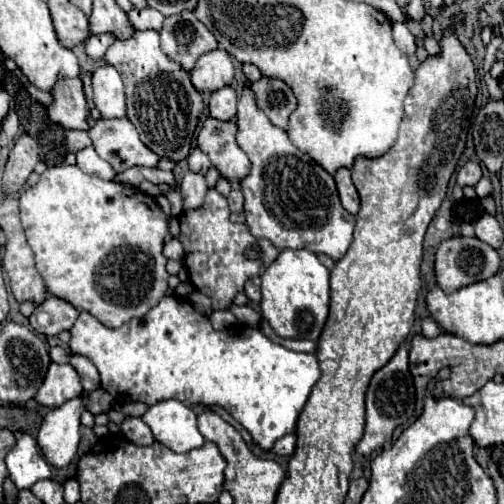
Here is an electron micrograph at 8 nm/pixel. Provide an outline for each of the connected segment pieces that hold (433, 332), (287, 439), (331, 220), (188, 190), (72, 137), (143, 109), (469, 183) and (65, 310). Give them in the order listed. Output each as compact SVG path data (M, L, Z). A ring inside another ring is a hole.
M428 317L422 322L421 332L425 337L435 338L441 334L441 329L432 318Z
M288 433L284 435L282 439L278 439L272 447L272 453L274 455L292 455L294 453L294 447L296 447L296 435L294 433Z
M244 89L236 117L236 143L252 163L250 173L240 181L250 233L254 237L270 239L278 249L304 247L314 253L326 253L338 261L352 243L356 221L354 215L342 209L334 177L312 161L308 153L296 149L284 129L268 121L268 117L256 107L250 89Z
M188 171L180 183L180 193L184 199L184 209L198 209L206 197L208 185L202 173Z
M66 131L66 147L68 151L80 151L84 147L88 147L92 141L88 137L86 131Z
M136 31L128 41L116 39L106 51L104 61L112 65L126 83L128 119L138 129L140 141L162 159L172 159L176 163L184 161L190 153L192 137L204 111L204 101L190 83L190 75L160 51L158 33Z
M468 161L460 171L458 171L458 185L460 187L474 187L482 179L482 167L474 161Z
M48 295L48 299L36 307L36 311L32 313L30 317L30 325L34 331L42 333L42 335L58 335L60 331L64 329L70 329L76 321L76 317L80 315L80 311L70 305L68 301L56 297L56 295ZM40 313L46 313L46 321L40 319L42 315Z

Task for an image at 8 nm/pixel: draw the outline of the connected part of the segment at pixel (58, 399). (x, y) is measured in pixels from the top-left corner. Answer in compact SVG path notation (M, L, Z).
M50 363L48 373L44 377L44 383L40 385L36 393L36 403L46 407L60 407L62 403L70 401L72 397L78 397L82 393L80 377L72 365L58 365Z

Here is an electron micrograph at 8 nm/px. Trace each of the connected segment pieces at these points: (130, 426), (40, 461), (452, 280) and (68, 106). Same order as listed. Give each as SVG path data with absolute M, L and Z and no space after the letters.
M126 417L120 423L120 431L122 431L122 435L128 441L132 441L136 445L150 445L150 443L154 443L150 427L142 419L138 419L138 417Z
M22 435L6 455L8 475L18 489L30 489L36 481L50 477L50 465L30 435Z
M452 237L452 239L442 241L438 251L436 251L436 259L434 259L436 281L446 293L454 293L454 291L458 291L458 289L462 289L466 285L490 279L498 269L500 269L498 253L490 245L482 243L476 237L468 237L468 239Z
M78 77L56 79L56 85L50 93L54 101L46 109L54 123L62 125L64 129L88 129L88 107L82 91L82 81Z

